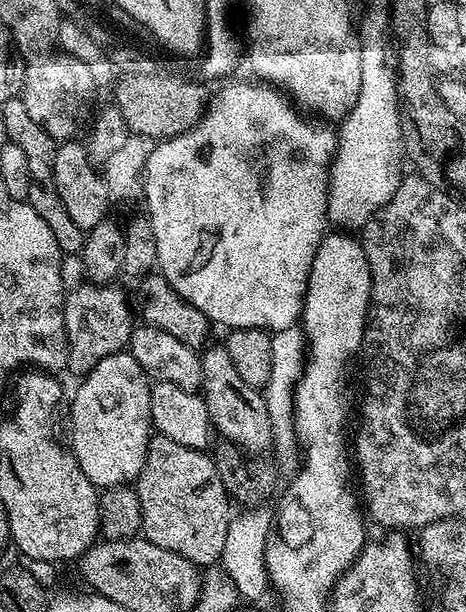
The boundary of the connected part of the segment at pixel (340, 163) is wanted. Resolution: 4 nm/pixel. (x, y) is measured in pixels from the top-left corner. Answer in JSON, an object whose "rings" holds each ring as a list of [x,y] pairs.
{"rings":[[[368,23],[362,27],[360,52],[362,89],[354,109],[339,124],[336,155],[328,168],[328,217],[340,229],[363,228],[368,218],[394,197],[406,171],[400,104],[396,98],[396,52],[386,38],[385,24]]]}

